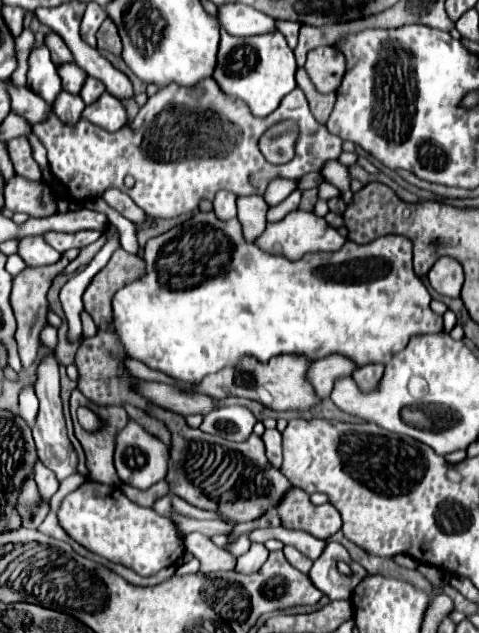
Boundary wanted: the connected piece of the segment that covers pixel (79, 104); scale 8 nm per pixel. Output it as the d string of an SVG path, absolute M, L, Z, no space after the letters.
M62 92L62 98L54 102L54 112L66 126L76 126L78 120L82 118L84 108L86 104L82 102L82 98L80 96L74 98L74 94L68 94L68 92Z

